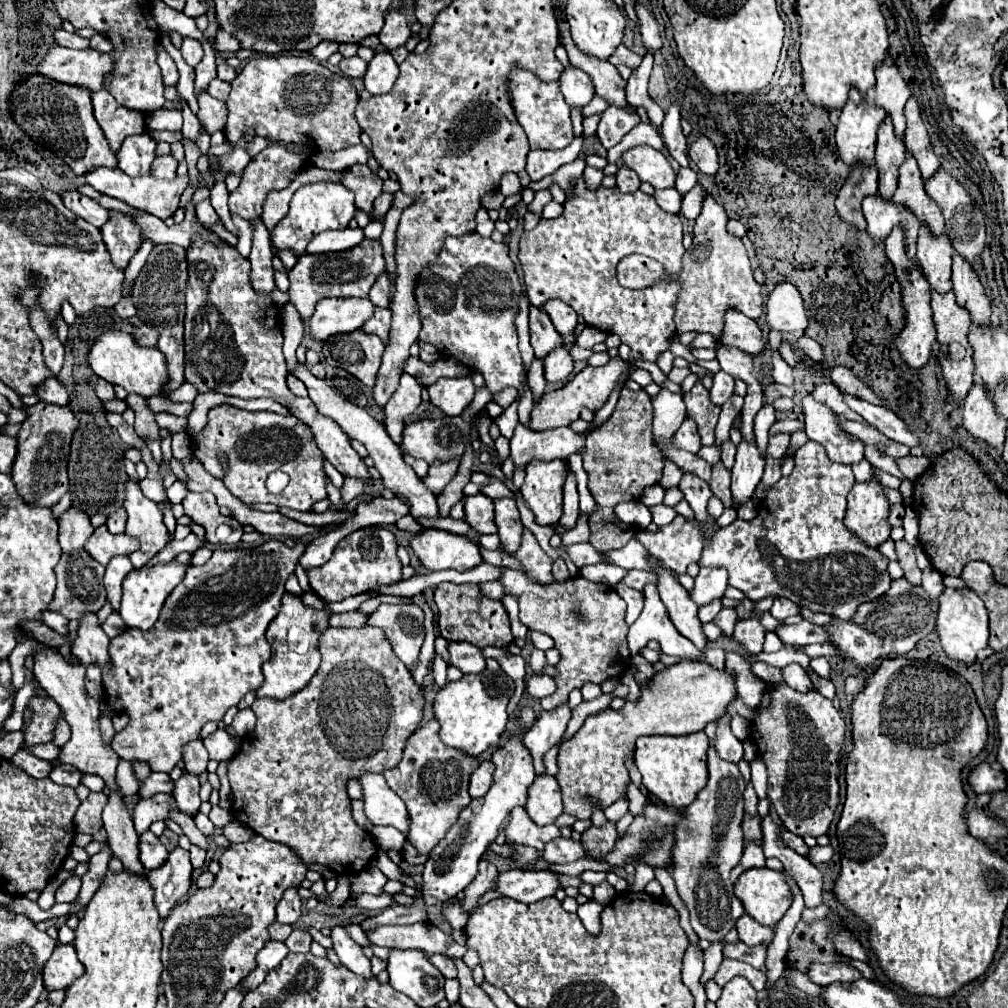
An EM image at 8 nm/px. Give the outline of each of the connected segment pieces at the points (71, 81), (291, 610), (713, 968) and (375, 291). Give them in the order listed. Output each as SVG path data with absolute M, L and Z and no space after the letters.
M53 46L45 60L39 64L39 72L63 84L95 92L103 88L105 76L113 72L113 58L111 54L91 48L69 50L63 46Z
M285 594L281 602L279 614L271 620L267 628L267 640L271 644L271 658L263 664L265 682L257 690L257 698L287 698L303 690L309 680L315 676L321 654L319 654L319 636L329 628L329 612L327 610L311 610L307 608L299 596Z
M715 942L709 946L709 950L705 950L705 972L703 972L703 982L711 980L713 974L717 972L717 966L723 960L723 952L721 952L721 942Z
M383 272L383 274L379 274L379 278L377 278L377 282L375 282L375 286L371 288L371 294L369 294L369 298L371 298L371 302L375 304L375 306L379 306L379 308L389 308L389 276L387 276L387 272Z

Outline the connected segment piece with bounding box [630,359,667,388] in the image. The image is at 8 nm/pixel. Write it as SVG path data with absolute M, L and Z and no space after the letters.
M630 360L634 368L641 368L649 371L652 375L653 381L660 387L664 388L663 384L667 380L667 376L660 370L655 362L648 362L642 360Z

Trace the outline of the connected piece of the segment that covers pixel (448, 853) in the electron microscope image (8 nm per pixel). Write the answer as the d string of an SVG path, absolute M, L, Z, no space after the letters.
M523 734L511 736L501 750L493 754L495 768L495 784L483 798L475 798L459 816L455 826L447 832L447 836L431 850L429 860L425 862L423 870L423 900L427 906L443 904L451 898L455 898L461 890L465 890L475 874L477 864L487 850L489 842L497 838L497 830L501 822L505 820L507 812L511 812L515 806L525 806L527 802L527 790L531 782L535 780L533 760L527 754L527 748L523 746Z

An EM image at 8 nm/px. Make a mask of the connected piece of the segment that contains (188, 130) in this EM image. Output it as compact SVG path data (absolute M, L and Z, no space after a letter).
M184 98L181 101L181 105L183 116L183 126L181 132L185 139L195 142L201 132L200 122L197 116L192 113Z

